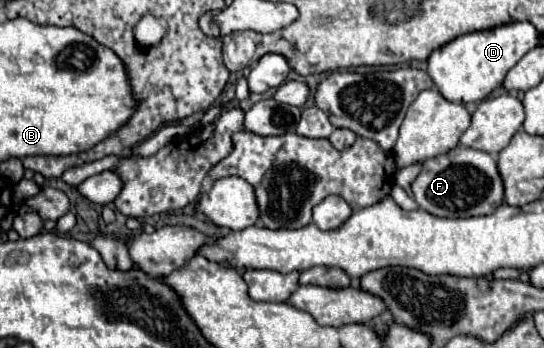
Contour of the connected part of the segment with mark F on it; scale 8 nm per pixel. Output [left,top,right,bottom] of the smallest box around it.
[412,146,504,218]

